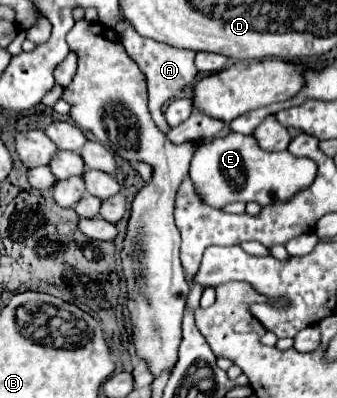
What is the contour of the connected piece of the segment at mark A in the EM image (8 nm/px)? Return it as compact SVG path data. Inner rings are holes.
M128 26L124 30L124 34L120 36L120 42L126 48L128 56L146 74L146 80L148 80L148 109L158 128L166 135L169 126L164 118L162 106L168 100L172 100L174 96L178 96L186 86L192 86L192 82L194 82L194 78L198 74L198 70L194 66L194 52L192 50L180 50L180 48L168 46L168 44L152 40L152 38L144 38L132 26Z

